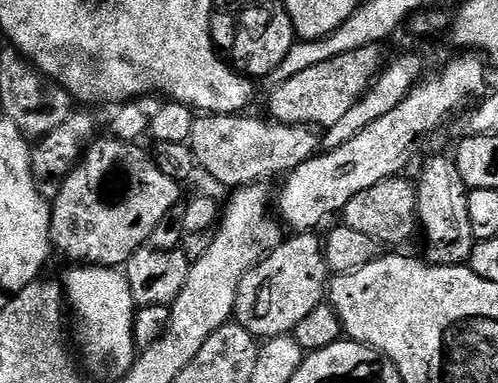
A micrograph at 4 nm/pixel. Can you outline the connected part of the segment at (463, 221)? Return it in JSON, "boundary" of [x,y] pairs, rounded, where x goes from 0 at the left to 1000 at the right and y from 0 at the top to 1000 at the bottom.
{"boundary":[[[906,407],[900,410],[867,410],[843,441],[843,473],[833,475],[835,486],[835,561],[839,569],[841,606],[851,606],[851,661],[847,658],[849,679],[857,681],[861,692],[938,692],[948,650],[956,640],[952,624],[952,603],[944,603],[944,559],[940,559],[940,535],[936,520],[940,517],[942,488],[928,467],[928,454],[920,449],[914,418]]]}

